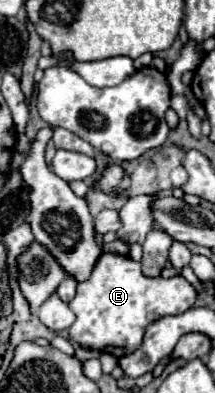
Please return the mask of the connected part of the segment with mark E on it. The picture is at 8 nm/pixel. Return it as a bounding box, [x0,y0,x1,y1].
[69,252,195,358]

